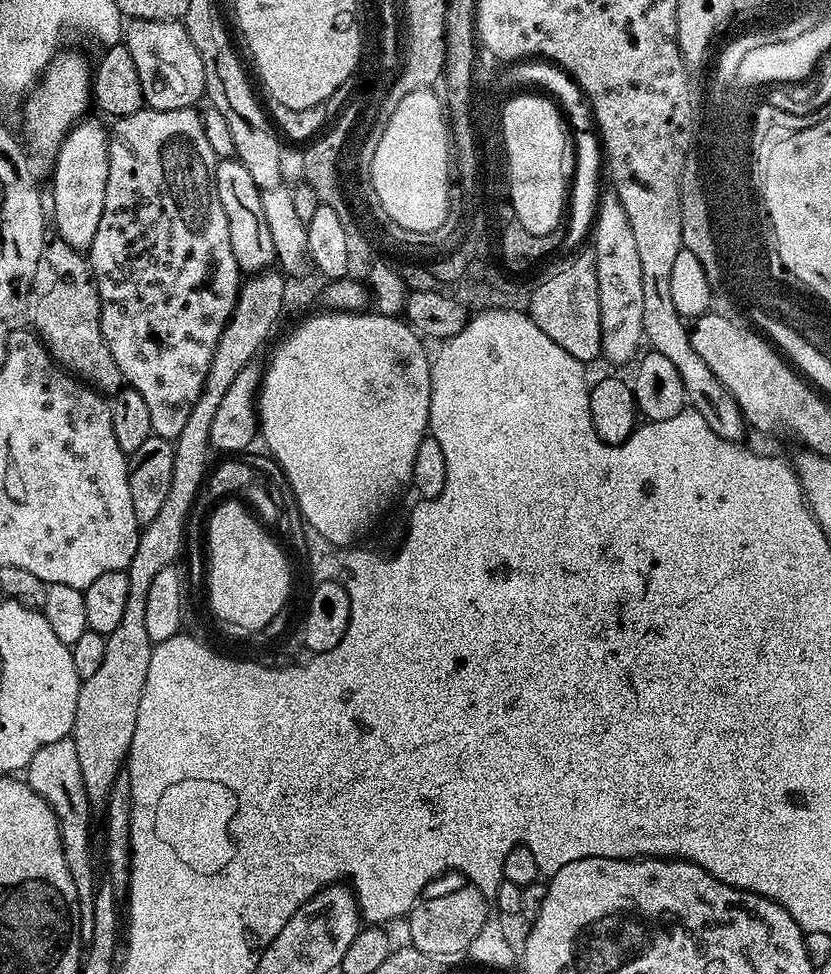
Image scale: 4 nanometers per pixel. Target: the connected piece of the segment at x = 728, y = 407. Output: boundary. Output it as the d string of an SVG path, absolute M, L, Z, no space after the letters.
M642 274L642 326L644 327L644 340L653 348L657 357L666 359L672 363L674 370L684 383L684 398L699 419L704 421L718 438L725 440L743 441L746 421L738 402L718 382L718 378L702 362L702 358L692 348L690 328L685 317L674 310L674 298L670 295L670 282L666 282L666 274Z

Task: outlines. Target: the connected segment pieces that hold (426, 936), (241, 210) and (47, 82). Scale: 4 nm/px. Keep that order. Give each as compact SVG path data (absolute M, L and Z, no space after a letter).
M463 887L453 892L444 892L441 896L429 895L417 903L407 917L412 935L411 947L426 954L454 954L459 957L467 953L471 942L478 937L483 924L489 920L490 900L479 888Z
M224 158L215 165L214 179L218 202L222 202L222 210L226 214L230 230L230 246L234 250L234 258L241 273L251 274L271 269L276 264L276 251L274 242L270 242L270 226L266 226L260 192L256 188L254 178L250 178L250 170L246 170L241 160Z
M61 51L48 63L39 84L28 93L22 105L24 128L28 131L27 147L33 153L41 152L48 158L55 157L64 135L87 113L84 111L87 110L88 104L90 108L92 90L90 64L87 64L78 53L68 51Z

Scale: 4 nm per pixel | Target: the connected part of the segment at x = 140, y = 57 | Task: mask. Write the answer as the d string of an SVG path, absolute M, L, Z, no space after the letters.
M128 20L122 32L122 43L130 50L134 70L138 70L147 107L190 108L199 96L205 95L202 58L180 20Z

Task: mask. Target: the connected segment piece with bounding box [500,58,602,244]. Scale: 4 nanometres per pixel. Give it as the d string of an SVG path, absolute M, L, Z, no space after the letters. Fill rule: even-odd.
M539 58L509 62L507 71L503 73L500 84L502 86L506 84L535 85L541 93L547 94L551 99L556 101L557 105L566 113L571 127L575 131L576 128L580 131L578 134L575 133L574 136L576 170L574 179L570 185L570 207L566 212L566 228L568 224L568 233L562 236L563 243L565 240L568 244L576 244L583 236L585 239L593 227L598 207L596 187L600 184L600 176L602 180L602 144L598 139L597 133L593 131L594 121L590 115L588 101L584 99L584 94L581 92L580 87L564 71L556 67L555 64L550 64L547 60ZM590 130L592 132L588 132Z

